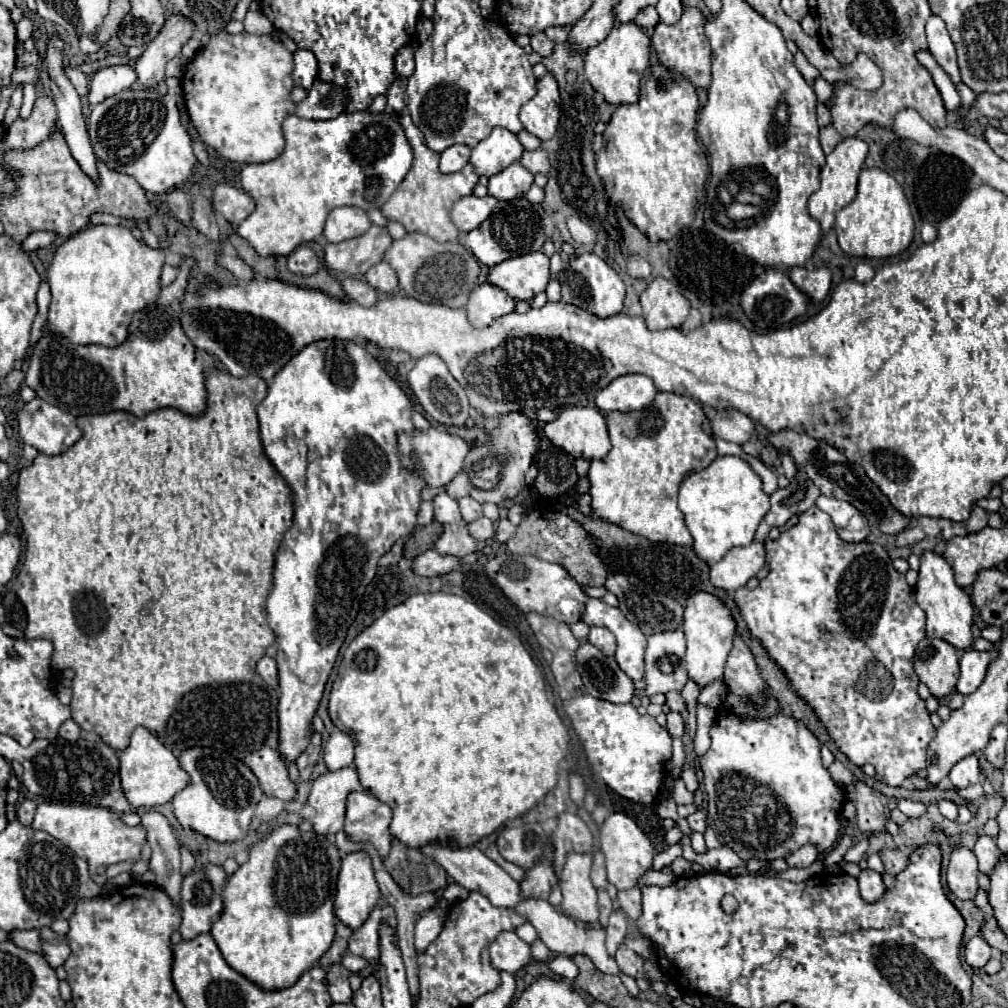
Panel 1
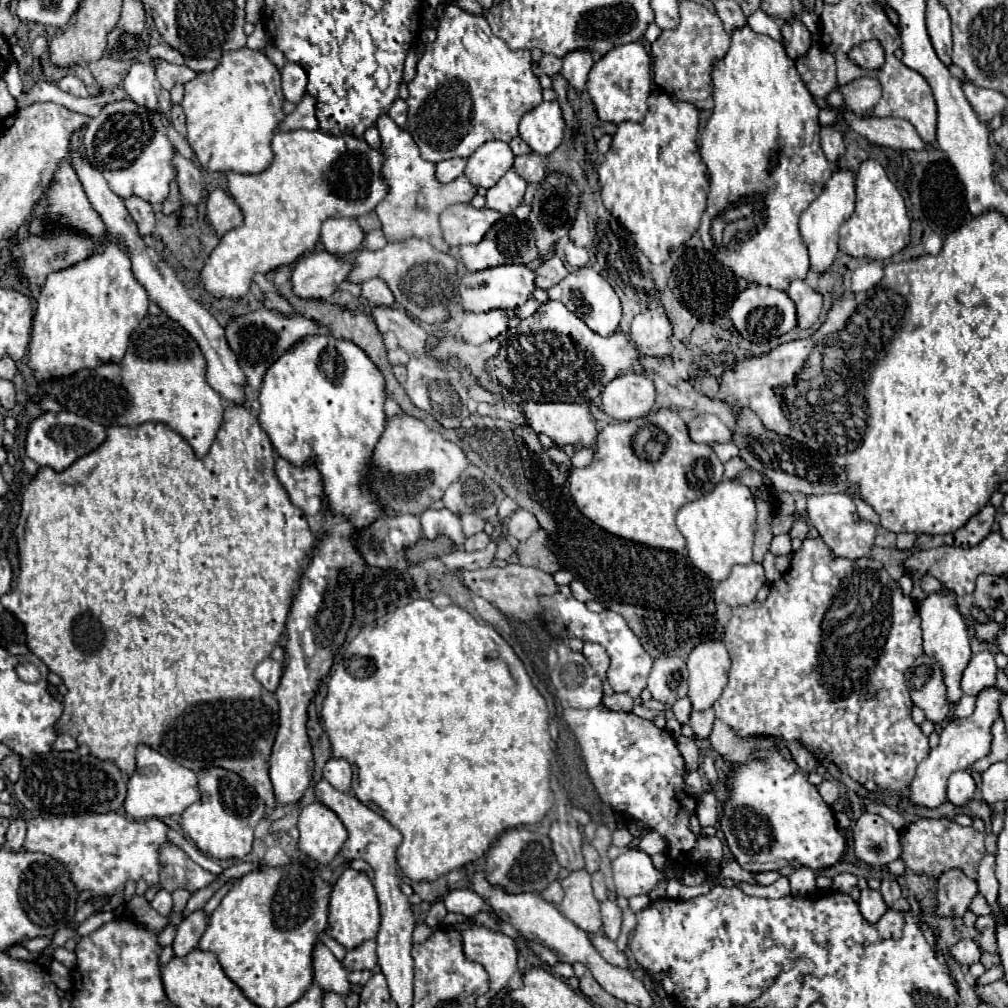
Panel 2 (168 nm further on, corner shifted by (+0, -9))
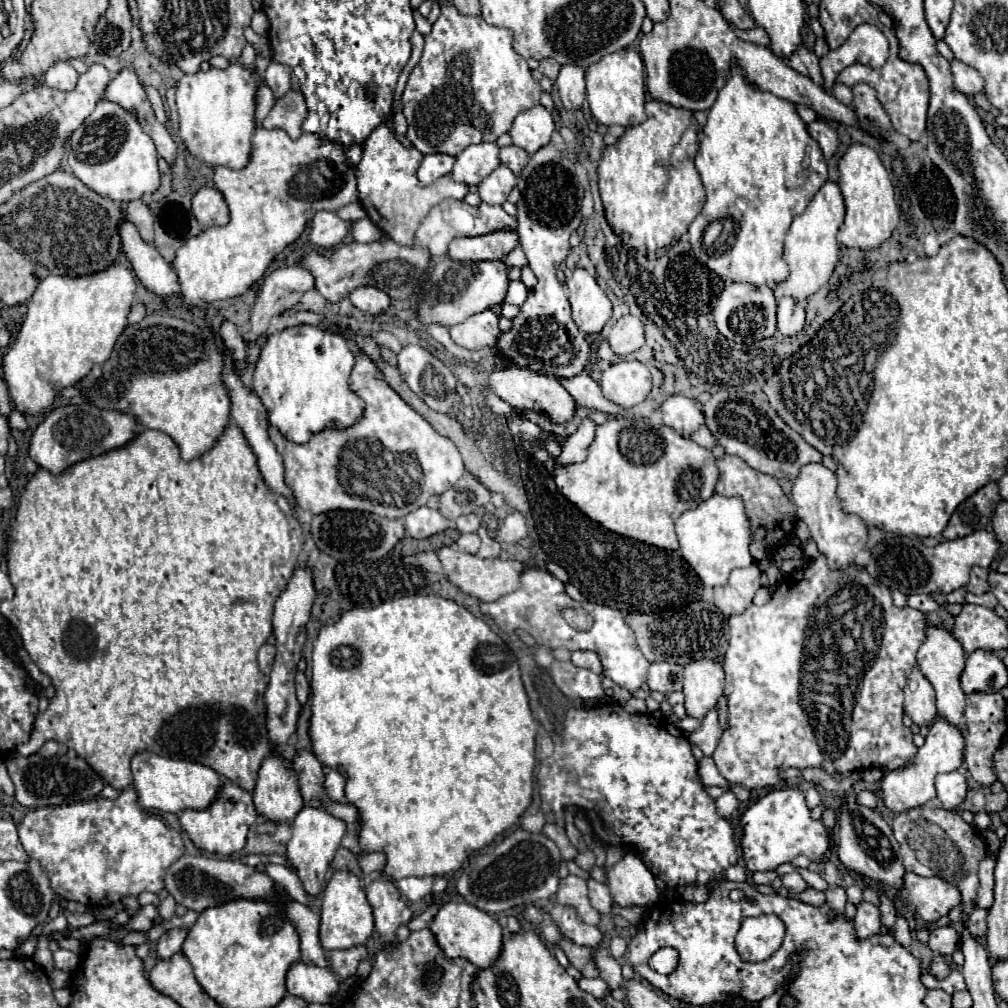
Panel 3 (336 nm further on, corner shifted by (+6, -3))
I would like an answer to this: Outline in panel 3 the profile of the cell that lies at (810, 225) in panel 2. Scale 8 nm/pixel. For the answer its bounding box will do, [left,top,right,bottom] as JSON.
[774,182,844,304]

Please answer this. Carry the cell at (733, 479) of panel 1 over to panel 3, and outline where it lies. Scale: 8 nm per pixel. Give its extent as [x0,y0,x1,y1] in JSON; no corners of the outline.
[676,494,754,586]

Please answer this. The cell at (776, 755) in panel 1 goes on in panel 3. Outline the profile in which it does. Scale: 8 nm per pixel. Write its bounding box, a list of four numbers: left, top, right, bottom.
[740,786,830,872]

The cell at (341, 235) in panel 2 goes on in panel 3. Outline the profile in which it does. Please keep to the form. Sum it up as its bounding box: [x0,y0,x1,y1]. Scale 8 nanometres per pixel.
[308,212,348,248]

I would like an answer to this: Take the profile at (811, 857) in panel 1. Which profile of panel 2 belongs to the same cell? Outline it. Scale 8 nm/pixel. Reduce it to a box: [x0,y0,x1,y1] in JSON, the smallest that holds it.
[790,866,816,896]

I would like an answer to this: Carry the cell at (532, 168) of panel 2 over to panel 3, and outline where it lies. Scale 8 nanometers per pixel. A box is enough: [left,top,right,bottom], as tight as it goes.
[500,146,530,176]

